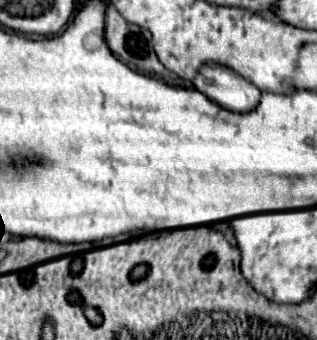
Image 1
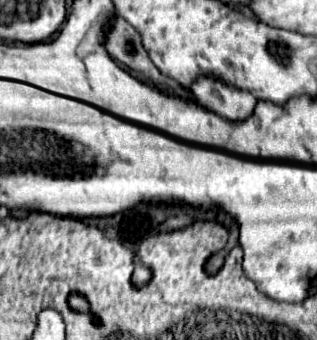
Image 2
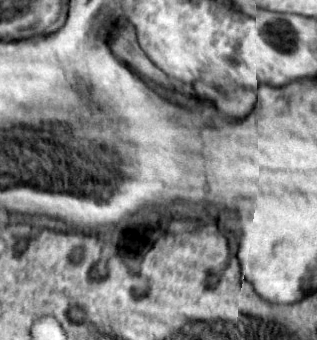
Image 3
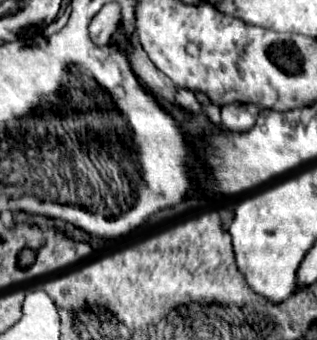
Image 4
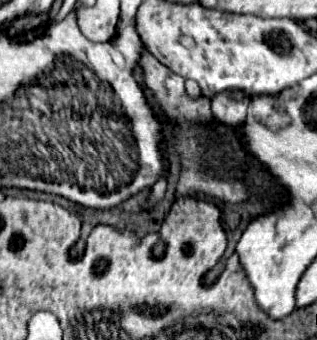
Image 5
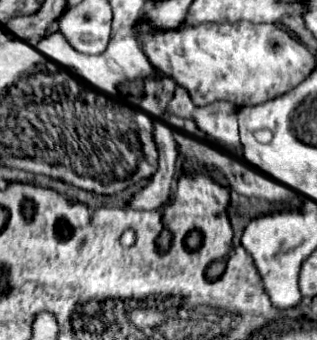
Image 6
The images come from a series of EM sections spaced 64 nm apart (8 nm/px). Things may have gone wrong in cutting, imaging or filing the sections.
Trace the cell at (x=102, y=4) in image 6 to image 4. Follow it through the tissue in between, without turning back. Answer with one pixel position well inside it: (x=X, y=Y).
(x=107, y=22)

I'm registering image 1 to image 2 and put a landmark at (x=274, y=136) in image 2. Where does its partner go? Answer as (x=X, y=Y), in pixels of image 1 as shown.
(x=280, y=132)

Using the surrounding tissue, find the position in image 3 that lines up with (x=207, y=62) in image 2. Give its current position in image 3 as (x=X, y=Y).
(x=208, y=59)

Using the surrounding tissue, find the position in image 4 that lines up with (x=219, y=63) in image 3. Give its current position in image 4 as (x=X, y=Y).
(x=224, y=69)

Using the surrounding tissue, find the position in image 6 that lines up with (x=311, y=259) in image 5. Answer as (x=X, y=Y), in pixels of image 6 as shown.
(x=316, y=249)

